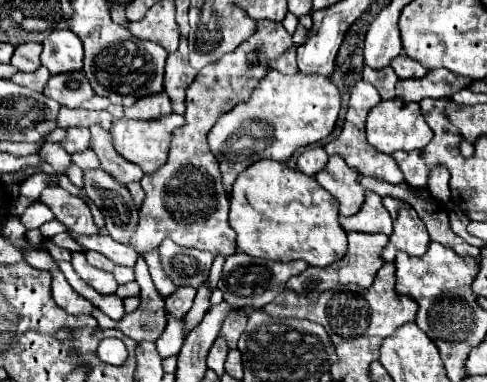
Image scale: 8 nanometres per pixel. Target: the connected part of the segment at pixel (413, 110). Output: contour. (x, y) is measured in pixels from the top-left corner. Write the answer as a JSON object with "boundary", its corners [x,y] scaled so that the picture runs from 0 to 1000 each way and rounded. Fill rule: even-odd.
{"boundary":[[[813,254],[801,264],[780,264],[772,280],[760,285],[756,322],[752,322],[752,353],[756,353],[756,374],[764,385],[772,385],[780,401],[805,406],[817,390],[830,390],[830,395],[871,390],[887,364],[887,338],[871,322],[858,270],[834,275],[825,259]]]}

